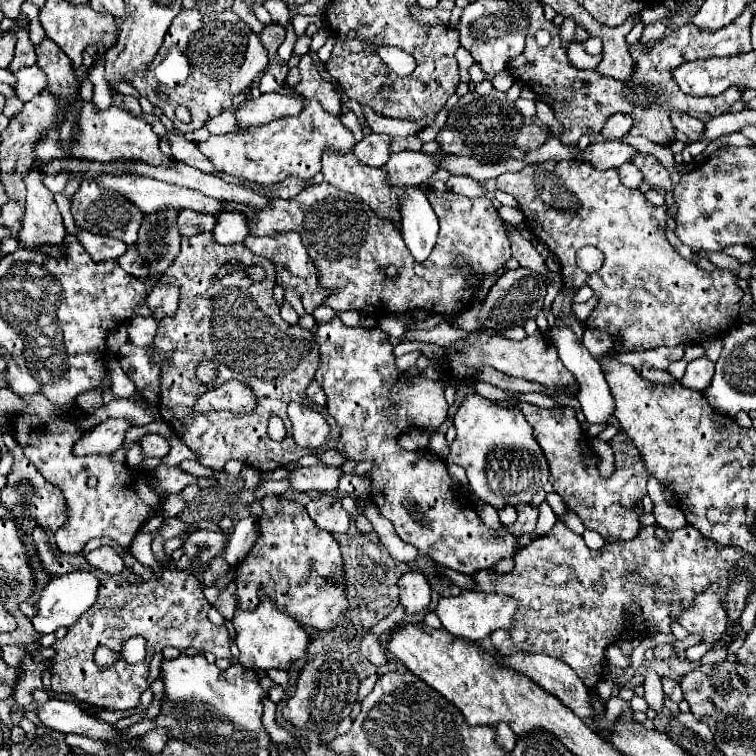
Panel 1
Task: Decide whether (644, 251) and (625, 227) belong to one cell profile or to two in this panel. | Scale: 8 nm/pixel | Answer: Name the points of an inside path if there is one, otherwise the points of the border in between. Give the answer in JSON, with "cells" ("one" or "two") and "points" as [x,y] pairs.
{"cells":"one","points":[[637,239]]}

